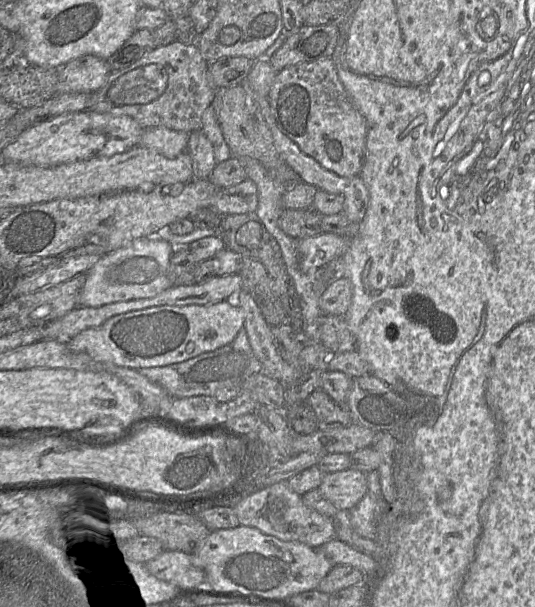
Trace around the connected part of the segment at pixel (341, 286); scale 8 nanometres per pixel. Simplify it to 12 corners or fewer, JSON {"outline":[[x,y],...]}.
{"outline":[[337,276],[319,299],[322,314],[344,316],[352,285]]}

